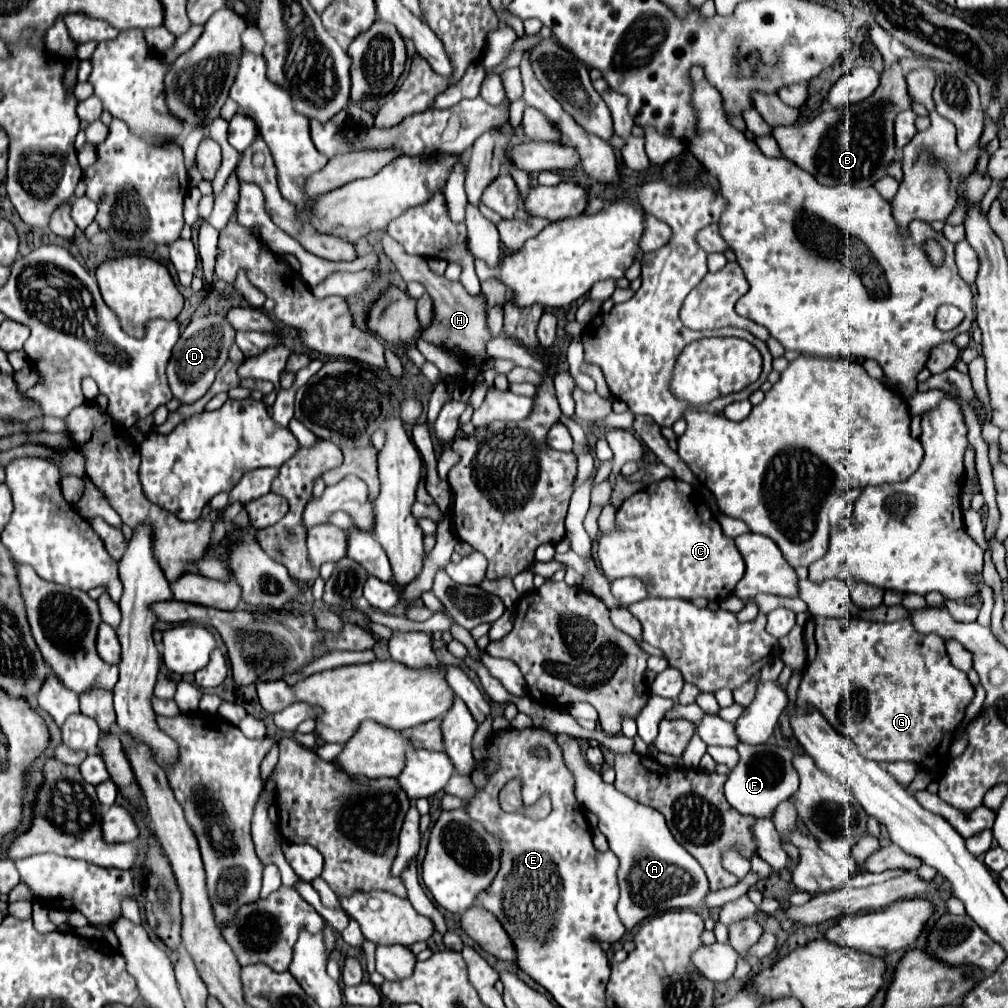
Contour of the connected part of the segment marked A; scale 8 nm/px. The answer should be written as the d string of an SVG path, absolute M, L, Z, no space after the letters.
M558 733L558 745L564 751L564 761L576 777L576 799L584 809L590 809L598 815L598 829L606 835L610 851L620 859L618 883L620 883L620 901L618 915L626 929L630 931L640 919L654 915L656 911L668 909L696 909L704 905L704 899L710 891L708 879L700 863L672 837L664 815L656 809L640 805L616 791L614 785L602 781L584 759L580 745L574 737Z

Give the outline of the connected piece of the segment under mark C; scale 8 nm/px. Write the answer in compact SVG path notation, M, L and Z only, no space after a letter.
M670 477L644 487L642 491L628 497L616 511L616 529L598 535L596 559L600 571L608 581L622 577L636 577L644 581L648 597L678 597L678 599L698 599L706 597L710 601L722 601L732 595L736 583L744 575L744 559L734 545L734 539L726 537L720 523L714 519L706 501L700 499L692 485Z

